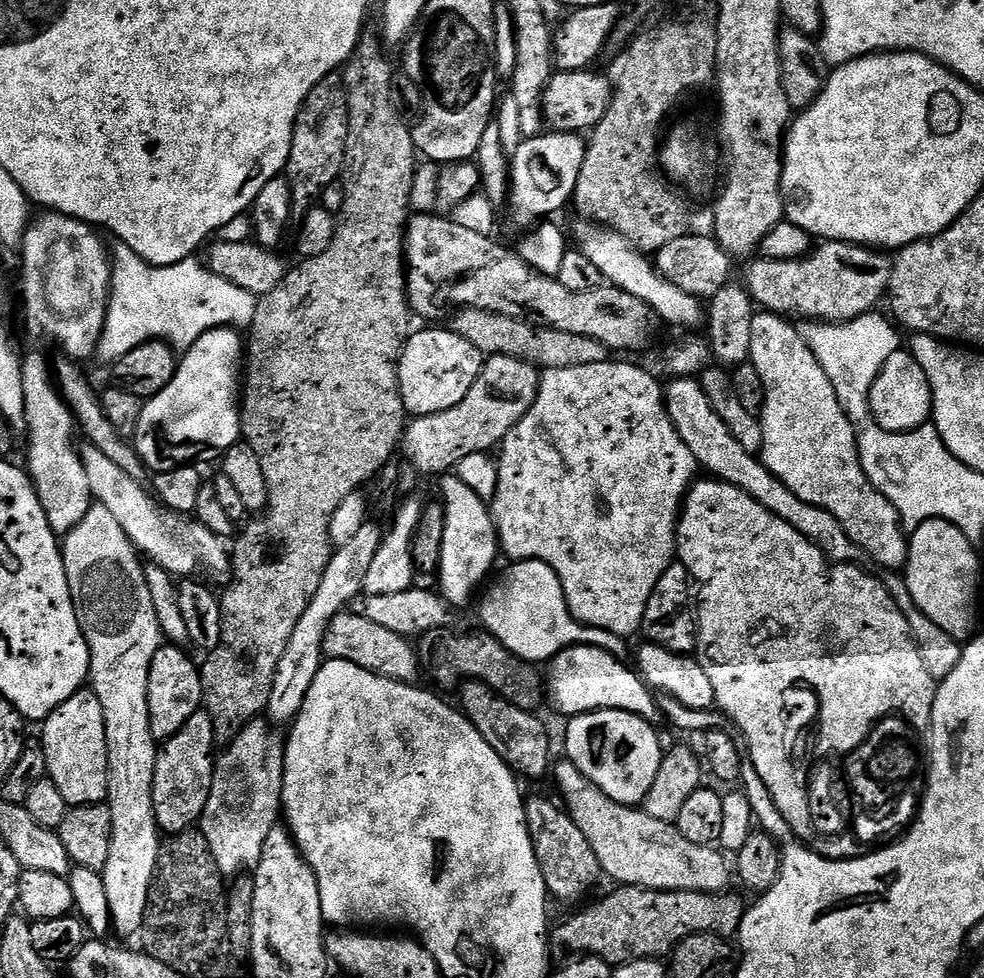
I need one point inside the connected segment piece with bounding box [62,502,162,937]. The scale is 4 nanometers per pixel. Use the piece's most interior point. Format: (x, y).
(105, 573)

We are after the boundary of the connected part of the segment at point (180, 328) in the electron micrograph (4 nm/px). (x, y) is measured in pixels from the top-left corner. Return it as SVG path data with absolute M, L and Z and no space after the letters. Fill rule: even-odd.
M115 241L110 250L113 261L111 295L108 299L107 320L104 323L104 335L100 345L96 348L96 356L113 364L120 360L130 350L145 344L150 340L165 339L178 352L185 352L192 348L194 342L210 329L221 327L234 327L244 330L251 327L254 310L256 309L257 297L249 291L242 290L232 282L218 277L195 257L188 257L180 263L171 264L168 267L158 267L146 263L140 255L135 254L130 246Z

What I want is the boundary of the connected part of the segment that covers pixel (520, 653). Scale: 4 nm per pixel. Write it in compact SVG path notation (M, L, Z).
M541 560L515 561L486 595L480 608L481 624L489 635L502 642L518 657L535 664L551 661L566 648L579 645L604 649L627 663L632 656L629 641L613 631L590 627L573 618L562 590L561 580L552 567Z

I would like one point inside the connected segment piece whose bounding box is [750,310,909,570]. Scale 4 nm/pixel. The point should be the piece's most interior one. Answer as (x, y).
(807, 441)

